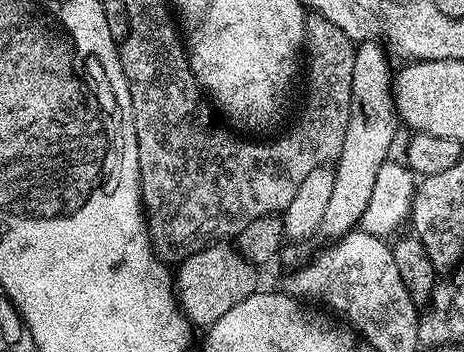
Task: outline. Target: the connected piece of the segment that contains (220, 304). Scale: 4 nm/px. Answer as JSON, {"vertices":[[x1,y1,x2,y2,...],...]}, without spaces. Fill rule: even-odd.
{"vertices":[[207,245,187,257,177,269,177,301,192,326,210,327,234,304,256,292,256,266,230,245]]}

